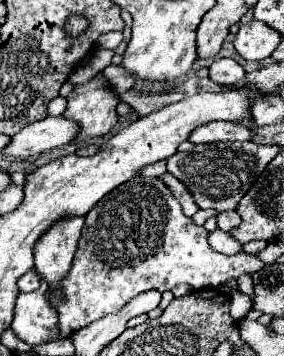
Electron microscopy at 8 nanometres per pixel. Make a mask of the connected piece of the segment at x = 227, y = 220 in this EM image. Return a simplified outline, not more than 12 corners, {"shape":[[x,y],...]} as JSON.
{"shape":[[235,211],[219,213],[219,229],[229,233],[241,223]]}

